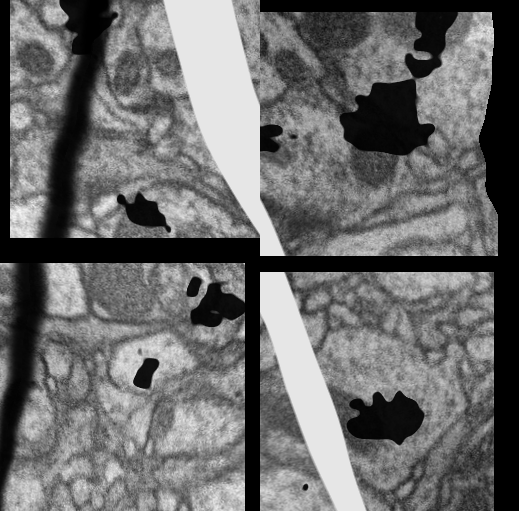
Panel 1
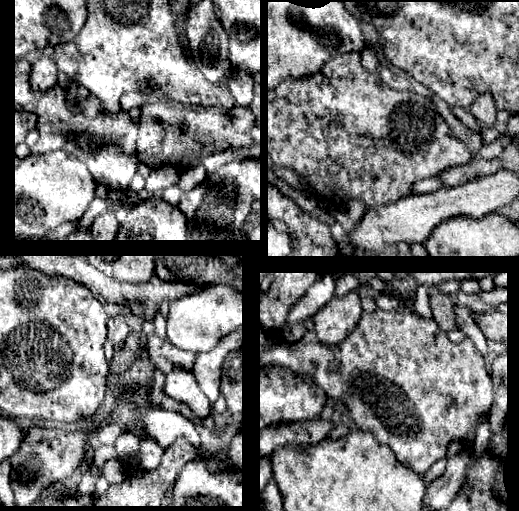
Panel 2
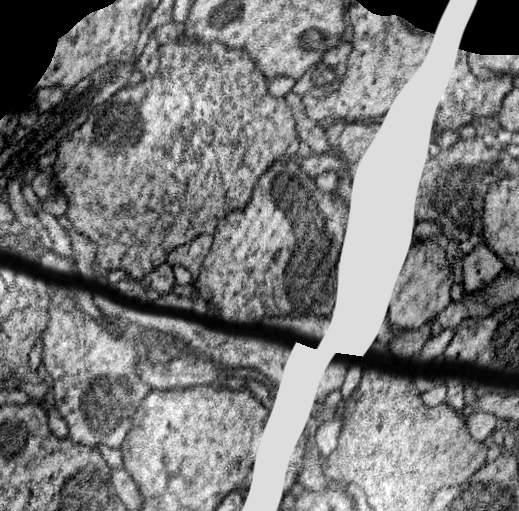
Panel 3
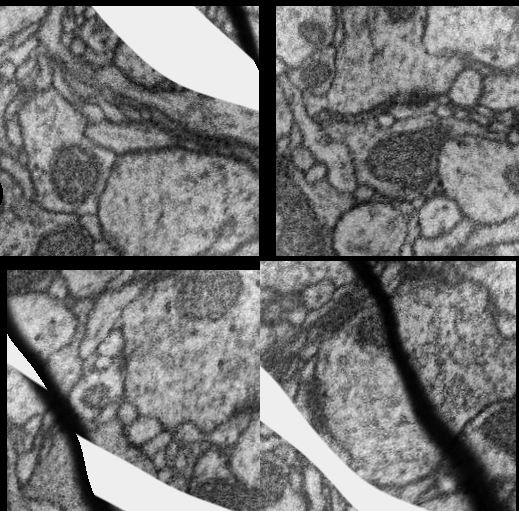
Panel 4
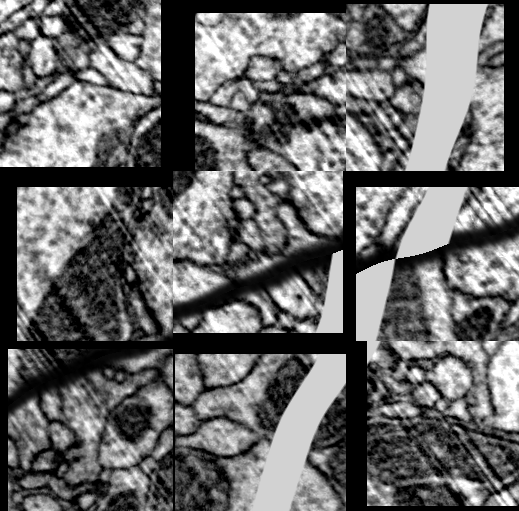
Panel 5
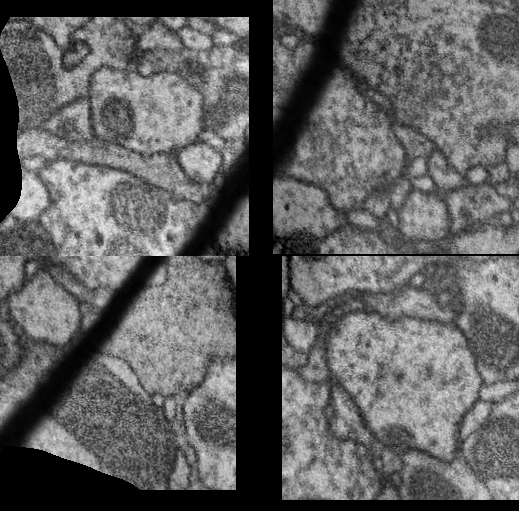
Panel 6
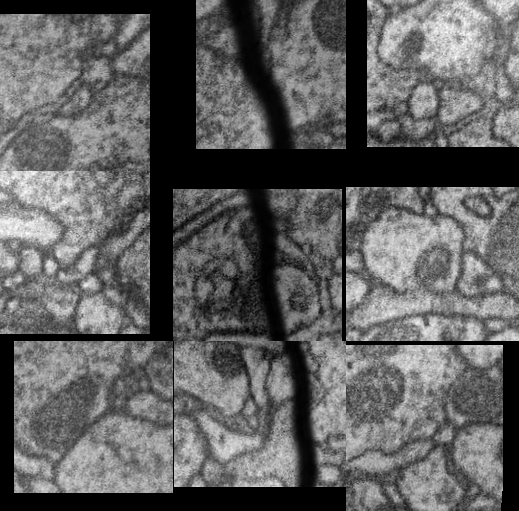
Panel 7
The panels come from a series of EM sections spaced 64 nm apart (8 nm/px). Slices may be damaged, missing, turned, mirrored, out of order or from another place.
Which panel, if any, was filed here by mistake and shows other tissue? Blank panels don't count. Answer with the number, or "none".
5

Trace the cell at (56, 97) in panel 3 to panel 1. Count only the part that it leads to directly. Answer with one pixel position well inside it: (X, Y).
(437, 142)

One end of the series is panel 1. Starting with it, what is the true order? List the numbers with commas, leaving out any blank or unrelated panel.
1, 2, 7, 6, 3, 4

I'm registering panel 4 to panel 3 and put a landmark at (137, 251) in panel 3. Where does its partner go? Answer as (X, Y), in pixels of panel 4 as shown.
(401, 457)

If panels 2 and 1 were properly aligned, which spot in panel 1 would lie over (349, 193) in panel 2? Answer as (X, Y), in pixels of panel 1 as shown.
(315, 218)

